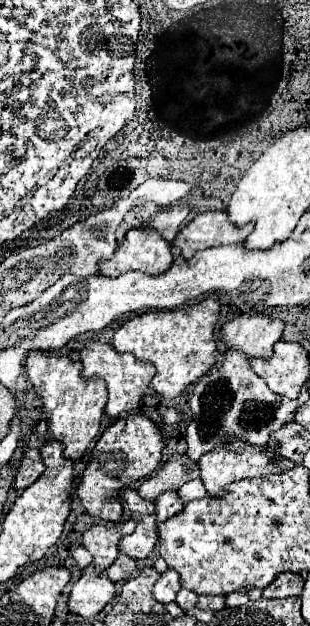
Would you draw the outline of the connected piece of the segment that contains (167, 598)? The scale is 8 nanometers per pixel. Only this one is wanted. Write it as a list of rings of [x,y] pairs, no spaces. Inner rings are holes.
[[[167,570],[165,574],[161,574],[161,578],[157,580],[157,584],[153,586],[153,596],[167,604],[173,602],[177,598],[177,592],[181,590],[181,582],[179,582],[179,574],[175,570]]]

